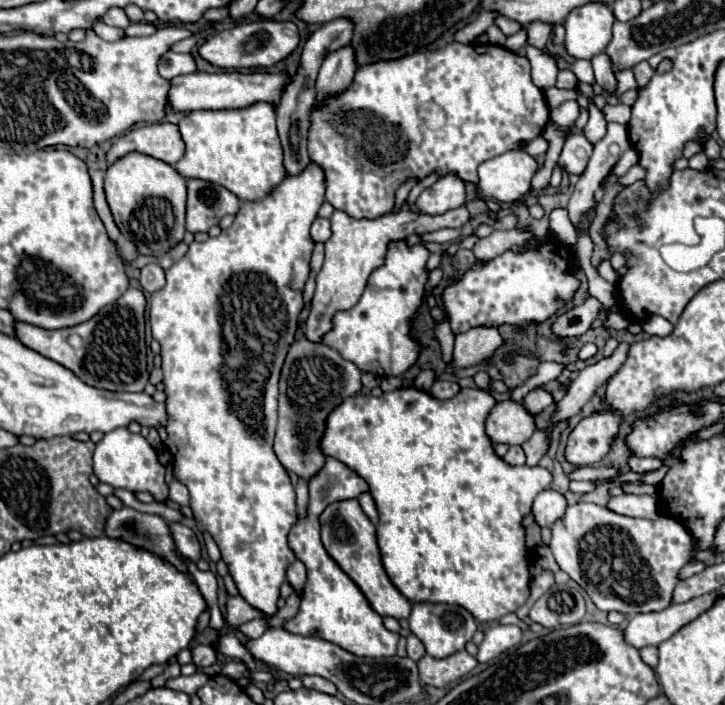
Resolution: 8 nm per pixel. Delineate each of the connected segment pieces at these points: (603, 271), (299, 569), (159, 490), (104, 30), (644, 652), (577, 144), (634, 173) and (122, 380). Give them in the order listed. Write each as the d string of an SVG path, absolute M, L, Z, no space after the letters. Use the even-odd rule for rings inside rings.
M602 262L600 264L600 268L598 268L598 274L608 282L608 284L612 284L612 286L618 286L618 280L620 280L620 274L612 268L612 264L610 262Z
M300 560L290 564L290 568L288 568L288 582L294 586L296 594L302 594L302 588L306 584L306 566Z
M116 428L96 444L94 450L94 474L100 482L106 482L114 488L126 488L132 492L150 492L156 502L168 498L168 486L164 482L164 466L158 462L154 448L146 442L142 434L132 434L128 428Z
M98 20L94 24L94 32L102 38L102 40L108 40L108 42L114 42L114 40L120 40L124 36L124 30L122 28L114 28L114 26L108 26L104 24L102 20Z
M656 646L642 648L642 650L640 650L640 656L642 656L642 660L644 660L650 668L656 668L656 664L658 664L658 648L656 648Z
M574 130L564 140L564 148L558 164L568 174L580 174L584 172L584 164L588 162L590 154L592 154L592 144L586 140L586 136L580 130Z
M632 166L624 176L618 178L618 184L620 184L620 186L630 186L630 184L634 184L636 180L642 180L642 178L644 178L644 170L642 170L640 166Z
M128 288L124 296L102 308L94 318L62 330L44 330L26 322L14 322L14 330L18 340L36 350L38 354L66 366L72 370L82 382L112 390L112 392L142 392L148 384L148 372L146 372L146 344L144 344L144 310L146 310L146 298L142 290ZM78 334L82 338L80 348L72 348L68 344L68 336Z

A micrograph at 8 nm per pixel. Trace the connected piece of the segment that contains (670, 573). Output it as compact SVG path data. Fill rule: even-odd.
M578 502L574 506L568 506L564 516L552 524L550 550L558 566L590 594L590 598L600 610L618 610L630 616L668 608L674 586L678 584L678 572L694 556L690 534L686 526L674 516L660 516L658 520L630 518L590 502Z

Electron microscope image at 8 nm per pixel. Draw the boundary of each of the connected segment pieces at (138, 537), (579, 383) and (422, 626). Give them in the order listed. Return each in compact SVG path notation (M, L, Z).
M124 506L122 510L114 510L106 524L106 536L128 540L138 548L148 548L150 552L164 556L168 562L176 564L176 568L186 572L186 564L176 554L168 524L156 514L142 514L128 506Z
M620 342L610 356L600 358L596 364L586 366L572 382L572 386L566 390L562 402L556 404L554 420L566 420L578 414L580 408L598 392L598 388L604 386L622 368L622 364L628 358L628 350L630 350L630 344Z
M416 602L412 604L412 612L408 616L410 630L422 640L426 654L434 658L444 658L450 656L458 650L464 650L466 642L472 640L476 632L476 620L474 616L456 604L432 604L432 602Z

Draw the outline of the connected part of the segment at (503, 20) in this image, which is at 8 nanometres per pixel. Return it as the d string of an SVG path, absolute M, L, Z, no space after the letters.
M500 16L500 18L496 20L496 26L500 26L500 30L502 30L506 36L510 36L510 34L516 34L516 32L524 30L524 26L522 26L520 22L510 20L510 18L506 18L506 16Z

